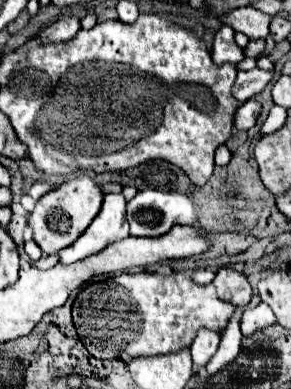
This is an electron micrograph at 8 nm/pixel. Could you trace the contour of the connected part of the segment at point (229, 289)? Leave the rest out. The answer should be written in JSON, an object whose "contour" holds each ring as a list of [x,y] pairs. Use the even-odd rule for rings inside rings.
{"contour":[[[220,269],[214,277],[218,299],[232,305],[246,305],[252,297],[252,287],[244,273],[232,269]]]}

